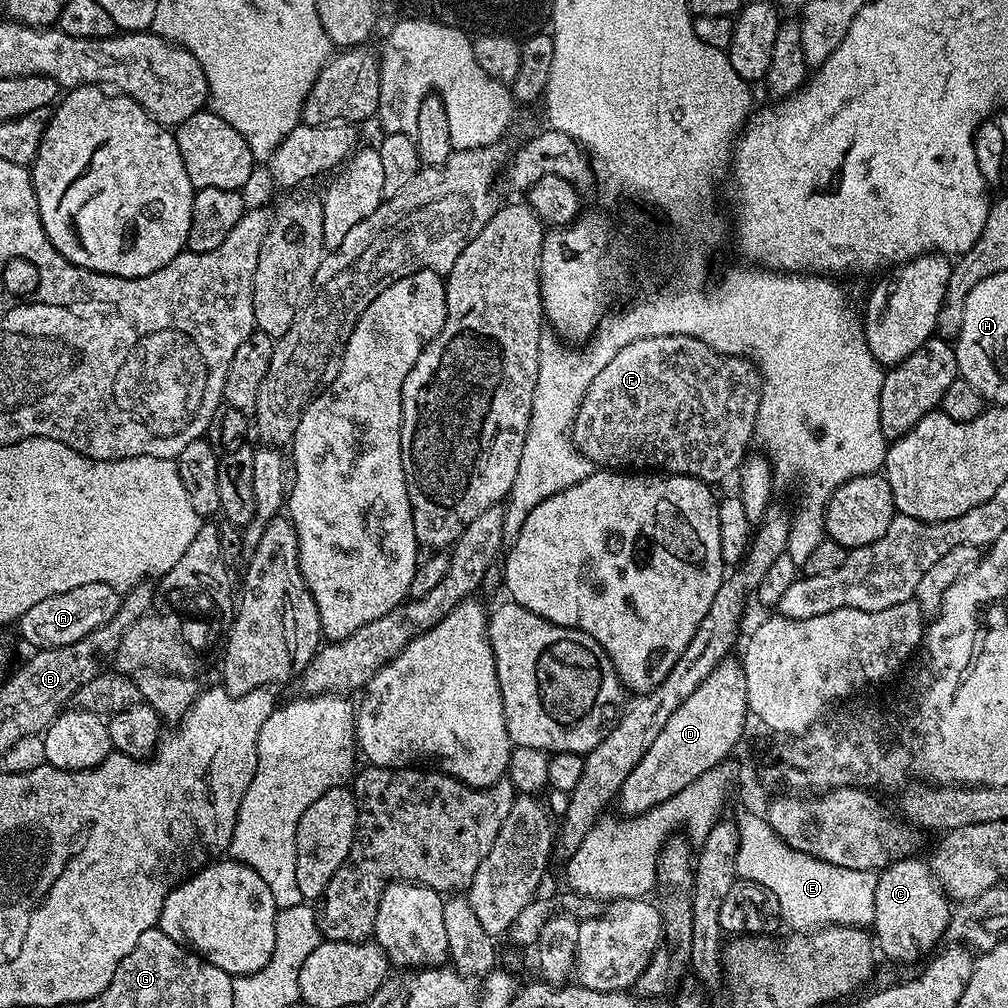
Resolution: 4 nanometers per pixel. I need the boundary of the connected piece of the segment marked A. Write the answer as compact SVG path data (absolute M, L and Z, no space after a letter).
M87 583L36 602L20 616L16 627L33 649L54 649L78 642L79 638L104 625L117 613L120 601L119 591L108 583Z

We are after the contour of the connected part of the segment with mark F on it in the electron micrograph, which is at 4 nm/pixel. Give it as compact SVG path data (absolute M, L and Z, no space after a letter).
M670 334L669 336L655 336L654 338L642 338L622 346L602 370L598 370L598 378L590 382L582 402L578 406L578 414L572 423L572 442L577 452L585 456L593 465L604 470L659 470L664 474L674 476L692 476L695 480L713 482L712 480L724 480L728 475L735 473L749 455L750 445L754 440L756 430L756 415L760 405L760 372L751 360L743 356L727 356L714 351L706 342L702 342L693 336L682 334Z

